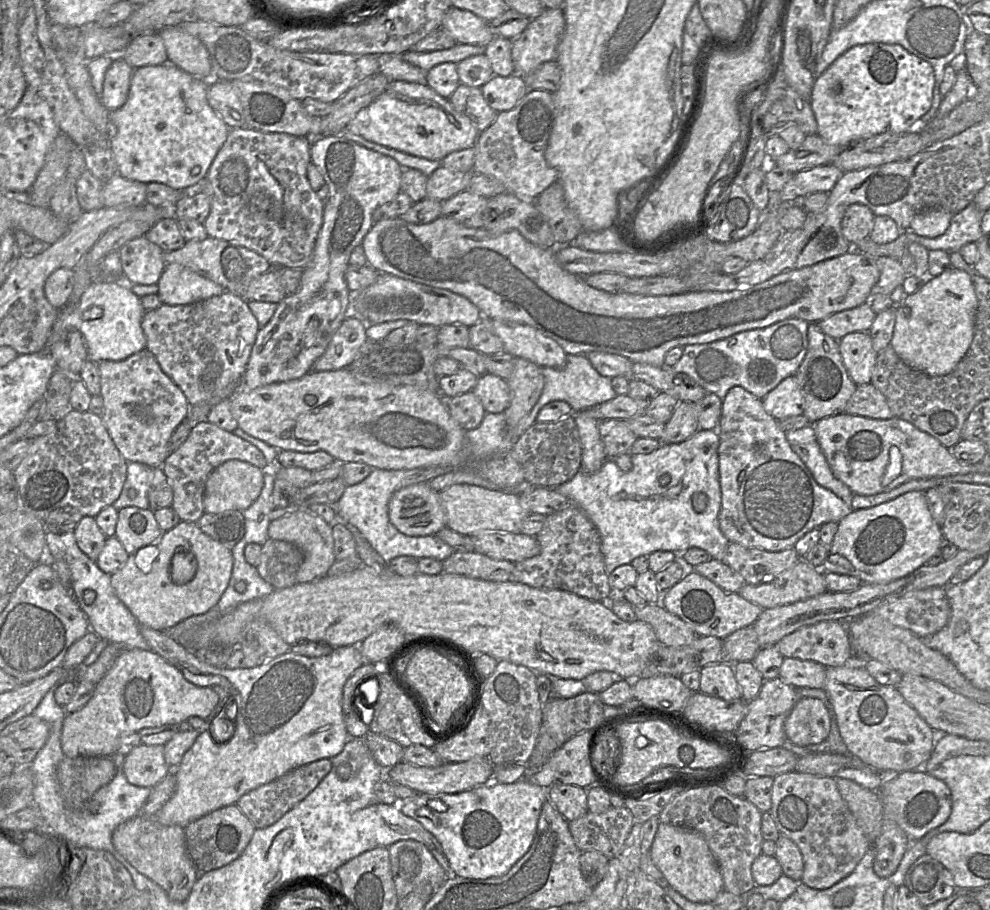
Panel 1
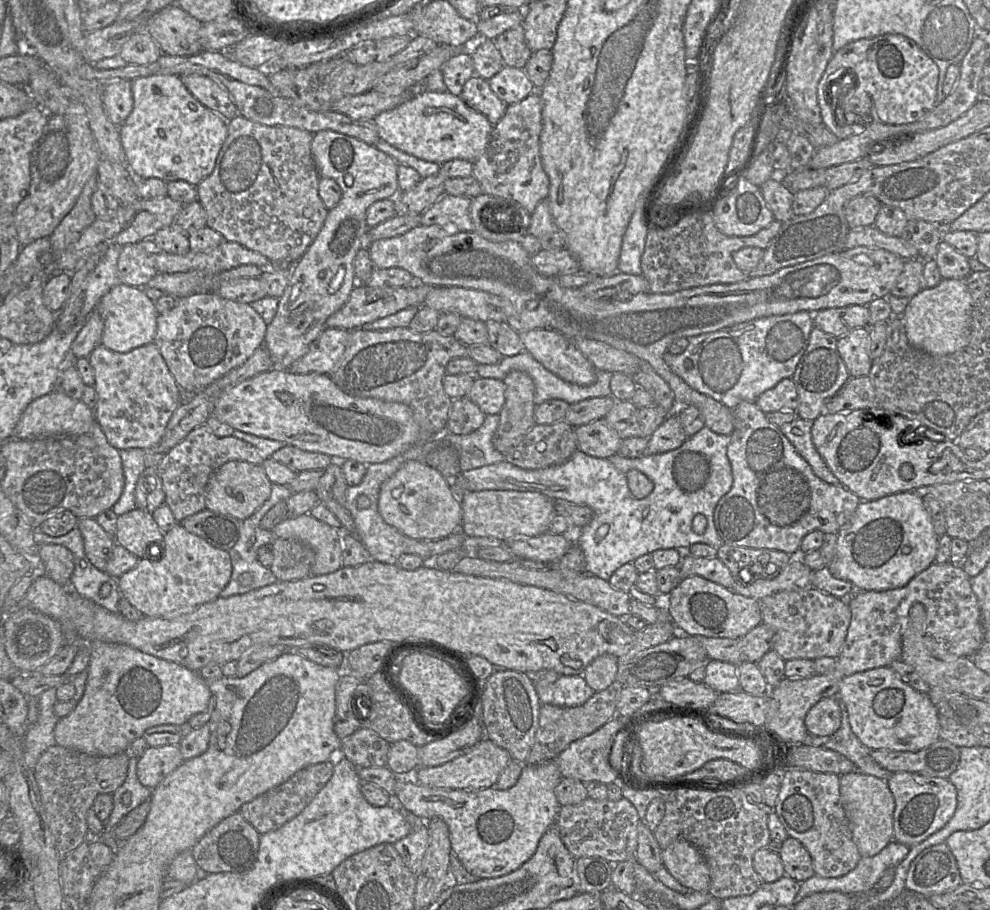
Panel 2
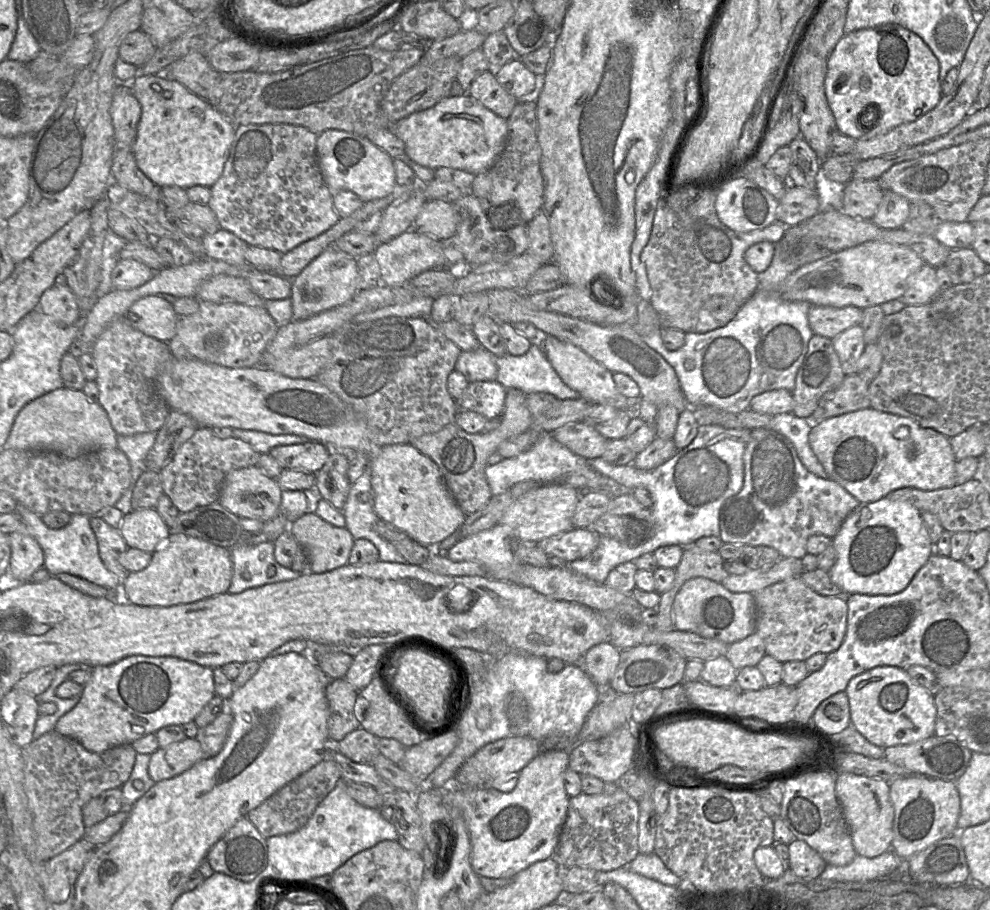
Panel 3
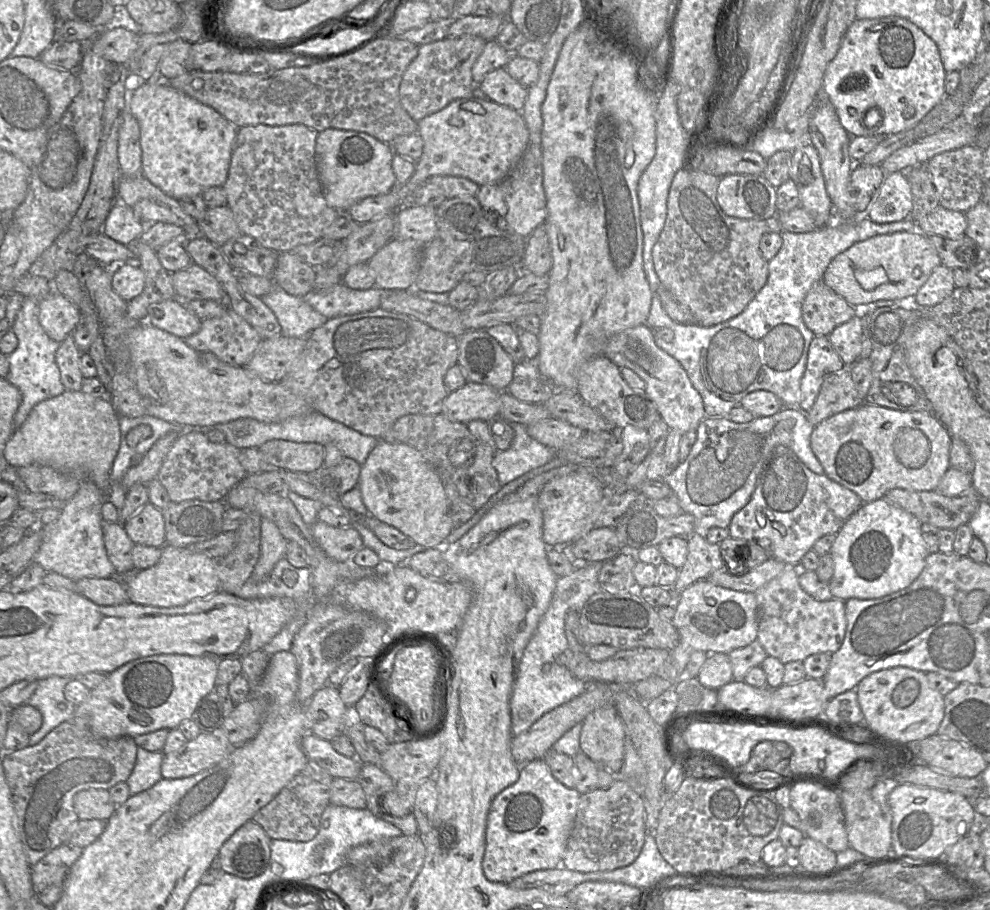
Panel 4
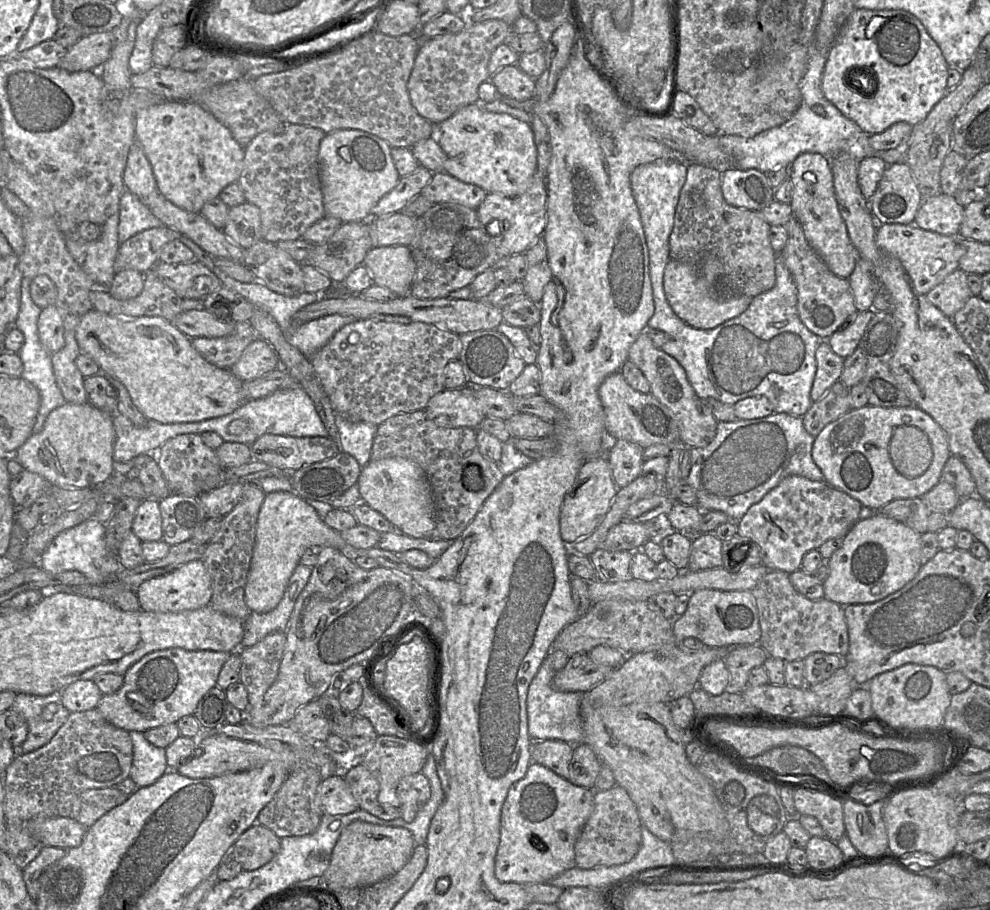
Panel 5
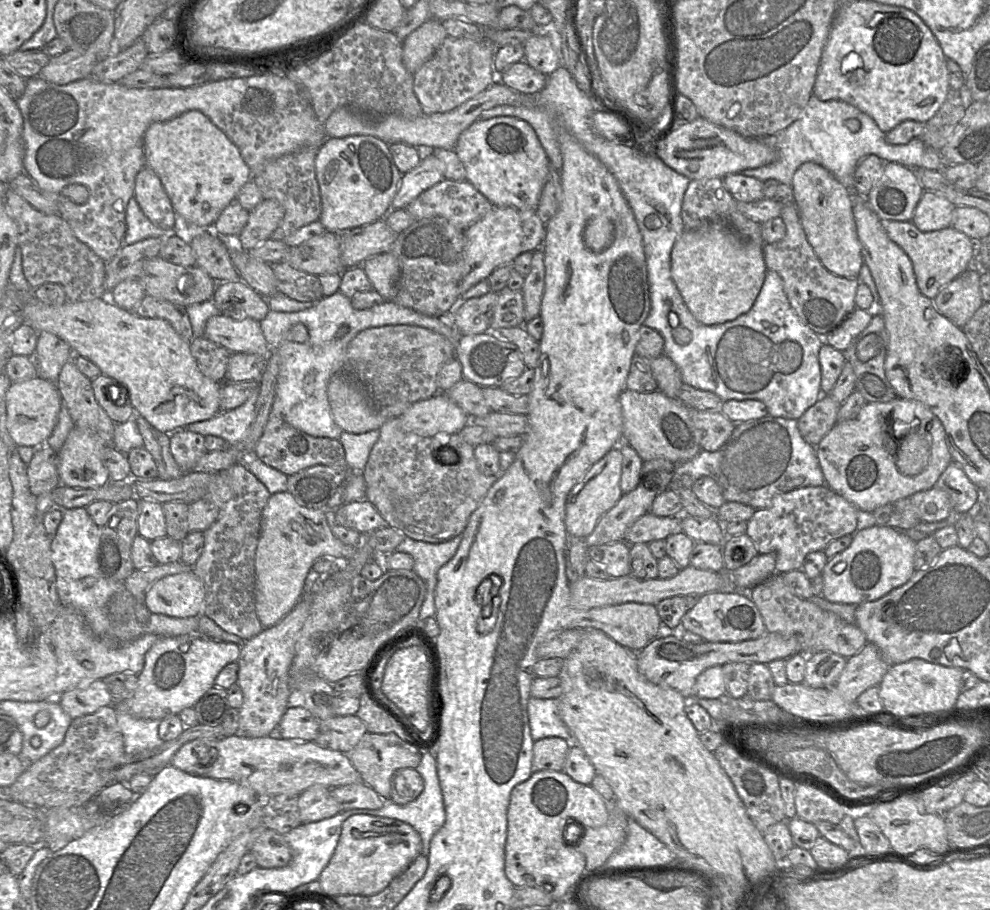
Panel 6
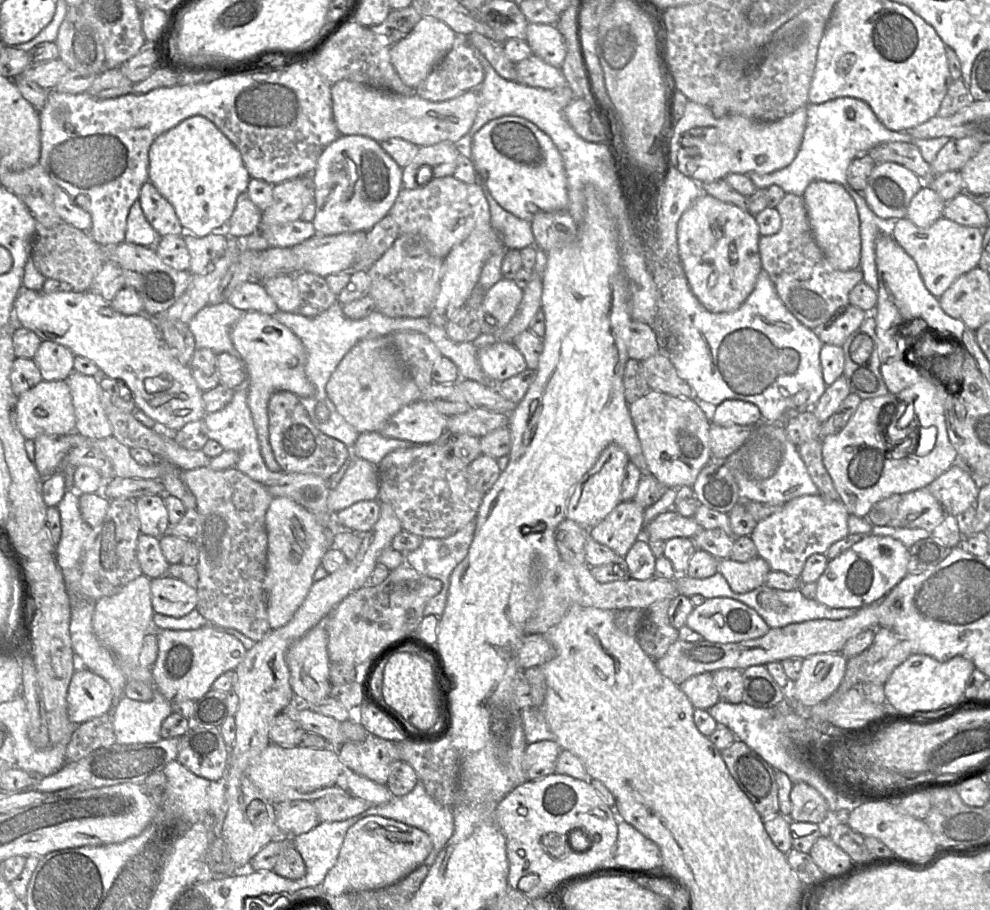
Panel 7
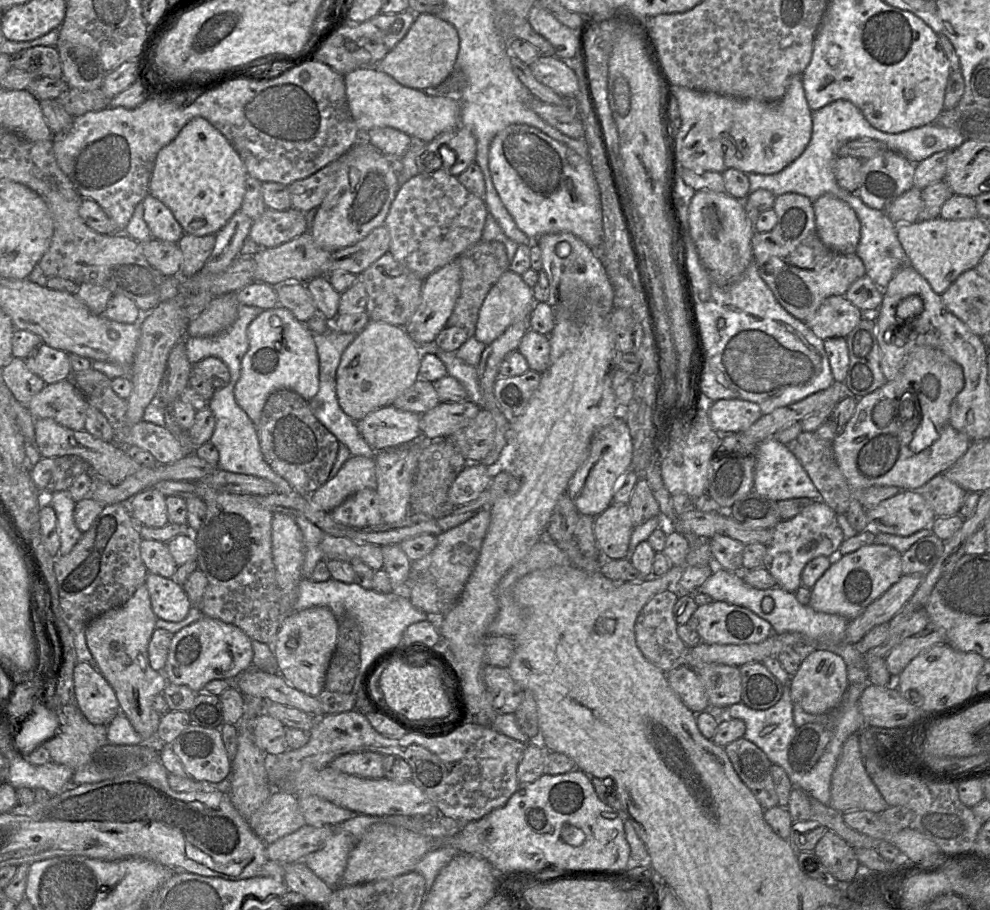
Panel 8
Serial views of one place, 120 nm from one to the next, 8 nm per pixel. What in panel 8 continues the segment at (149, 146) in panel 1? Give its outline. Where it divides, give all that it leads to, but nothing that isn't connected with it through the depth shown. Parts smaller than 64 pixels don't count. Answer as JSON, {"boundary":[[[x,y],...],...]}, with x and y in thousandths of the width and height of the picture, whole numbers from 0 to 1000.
{"boundary":[[[197,129],[159,168],[151,212],[174,232],[186,256],[218,258],[242,230],[249,193],[243,173],[226,148],[208,131]]]}

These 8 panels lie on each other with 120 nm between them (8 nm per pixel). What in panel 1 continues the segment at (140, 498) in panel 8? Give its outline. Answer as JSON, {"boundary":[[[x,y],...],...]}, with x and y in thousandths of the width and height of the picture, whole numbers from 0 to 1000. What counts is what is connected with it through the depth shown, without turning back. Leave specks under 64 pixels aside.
{"boundary":[[[126,557],[119,562],[116,590],[130,610],[152,599],[159,601],[165,584],[152,558]]]}

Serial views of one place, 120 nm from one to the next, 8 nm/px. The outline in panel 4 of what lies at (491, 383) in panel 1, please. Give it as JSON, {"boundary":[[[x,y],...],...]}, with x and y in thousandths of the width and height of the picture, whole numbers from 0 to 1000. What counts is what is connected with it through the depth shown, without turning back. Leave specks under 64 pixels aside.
{"boundary":[[[472,420],[463,429],[454,431],[447,441],[446,455],[458,463],[469,465],[470,467],[478,462],[496,464],[504,458],[505,431],[491,422]]]}

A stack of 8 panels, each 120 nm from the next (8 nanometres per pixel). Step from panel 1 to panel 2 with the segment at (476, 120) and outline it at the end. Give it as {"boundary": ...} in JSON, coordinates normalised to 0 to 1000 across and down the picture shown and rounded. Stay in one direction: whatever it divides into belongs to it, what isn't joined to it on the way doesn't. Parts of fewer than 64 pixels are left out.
{"boundary":[[[480,81],[470,90],[465,107],[475,119],[490,126],[497,137],[504,134],[513,116],[496,99],[493,88]]]}

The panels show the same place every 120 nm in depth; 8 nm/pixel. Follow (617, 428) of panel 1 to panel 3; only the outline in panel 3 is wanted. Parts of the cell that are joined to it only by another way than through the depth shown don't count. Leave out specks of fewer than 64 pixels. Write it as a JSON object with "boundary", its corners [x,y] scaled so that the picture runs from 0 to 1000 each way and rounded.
{"boundary":[[[575,464],[557,475],[558,480],[592,504],[607,502],[614,482],[593,465]]]}

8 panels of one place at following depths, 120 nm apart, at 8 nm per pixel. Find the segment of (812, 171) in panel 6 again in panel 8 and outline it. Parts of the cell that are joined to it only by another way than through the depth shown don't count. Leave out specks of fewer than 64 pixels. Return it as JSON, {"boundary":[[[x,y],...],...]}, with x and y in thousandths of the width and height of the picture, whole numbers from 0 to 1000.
{"boundary":[[[838,212],[821,221],[821,230],[824,254],[830,267],[848,279],[865,278],[870,248],[864,232]]]}

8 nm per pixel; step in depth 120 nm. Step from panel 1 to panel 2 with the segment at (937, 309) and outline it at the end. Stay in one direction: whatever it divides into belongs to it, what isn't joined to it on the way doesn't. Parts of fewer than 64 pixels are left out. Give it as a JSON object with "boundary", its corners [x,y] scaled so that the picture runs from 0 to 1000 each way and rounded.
{"boundary":[[[953,307],[946,314],[930,319],[918,330],[910,347],[918,377],[925,384],[947,391],[972,384],[980,374],[982,336],[976,307]]]}

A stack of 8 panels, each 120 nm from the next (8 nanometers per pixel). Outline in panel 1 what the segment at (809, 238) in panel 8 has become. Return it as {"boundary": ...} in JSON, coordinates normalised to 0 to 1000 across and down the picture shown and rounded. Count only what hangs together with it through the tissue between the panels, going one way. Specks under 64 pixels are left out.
{"boundary":[[[878,331],[845,343],[825,355],[833,367],[848,374],[861,365],[879,364],[887,345],[883,343]]]}

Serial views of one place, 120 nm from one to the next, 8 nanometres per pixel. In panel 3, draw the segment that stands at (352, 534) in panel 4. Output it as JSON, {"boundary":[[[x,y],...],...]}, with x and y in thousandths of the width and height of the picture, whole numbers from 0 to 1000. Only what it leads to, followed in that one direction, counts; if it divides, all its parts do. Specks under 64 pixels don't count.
{"boundary":[[[318,563],[308,564],[292,578],[311,611],[311,627],[327,630],[352,619],[358,590],[349,579],[340,579]]]}

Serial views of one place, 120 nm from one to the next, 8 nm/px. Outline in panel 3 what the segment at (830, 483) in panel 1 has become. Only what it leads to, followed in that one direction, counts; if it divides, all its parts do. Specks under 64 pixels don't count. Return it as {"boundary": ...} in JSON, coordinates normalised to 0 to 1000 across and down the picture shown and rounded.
{"boundary":[[[801,454],[785,455],[780,457],[776,470],[793,478],[800,486],[808,505],[818,519],[831,526],[837,525],[818,491],[819,465],[816,459],[805,458]]]}

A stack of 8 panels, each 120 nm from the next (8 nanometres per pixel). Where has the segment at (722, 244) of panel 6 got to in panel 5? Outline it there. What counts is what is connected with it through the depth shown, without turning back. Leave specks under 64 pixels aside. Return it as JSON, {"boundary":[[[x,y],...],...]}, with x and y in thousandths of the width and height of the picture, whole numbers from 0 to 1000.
{"boundary":[[[677,285],[670,307],[672,325],[682,345],[704,362],[720,362],[752,343],[760,331],[755,324],[730,324],[722,316],[723,310],[714,310],[694,289]]]}

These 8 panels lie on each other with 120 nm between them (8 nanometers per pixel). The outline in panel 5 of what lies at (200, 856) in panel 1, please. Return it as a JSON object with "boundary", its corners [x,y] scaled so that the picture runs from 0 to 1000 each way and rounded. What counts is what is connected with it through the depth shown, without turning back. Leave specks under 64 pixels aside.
{"boundary":[[[258,904],[235,927],[230,942],[239,946],[245,956],[259,956],[281,937],[284,921],[267,907]]]}

